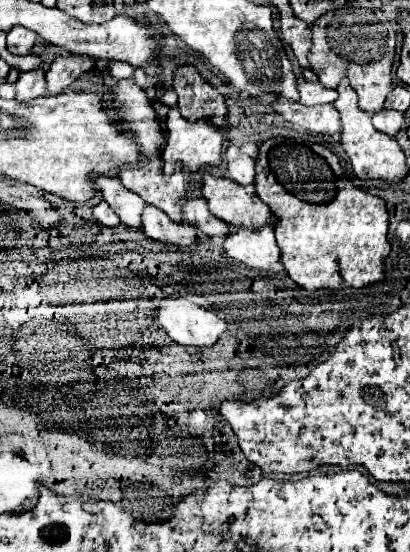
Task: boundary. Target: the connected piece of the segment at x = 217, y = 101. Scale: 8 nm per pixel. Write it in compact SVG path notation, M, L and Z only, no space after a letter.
M178 66L174 70L172 88L178 94L178 108L186 120L210 118L216 126L224 124L224 96L200 76L196 66Z

